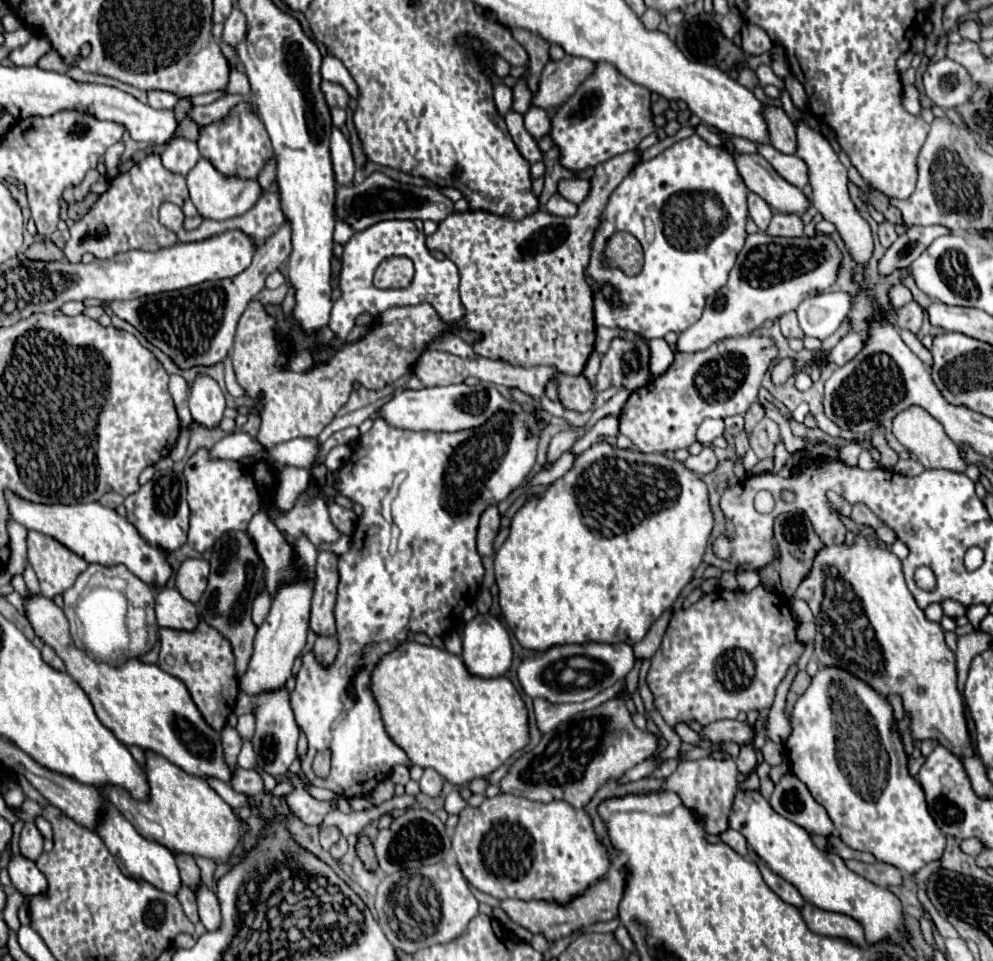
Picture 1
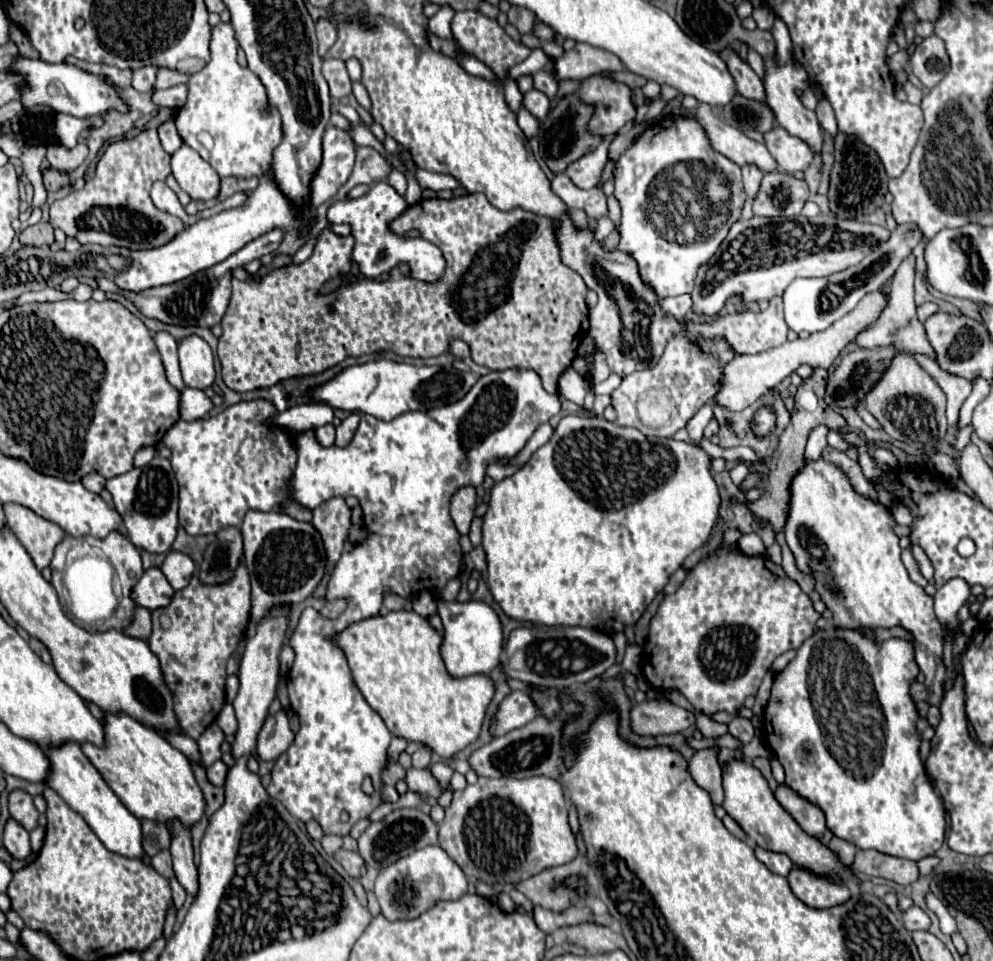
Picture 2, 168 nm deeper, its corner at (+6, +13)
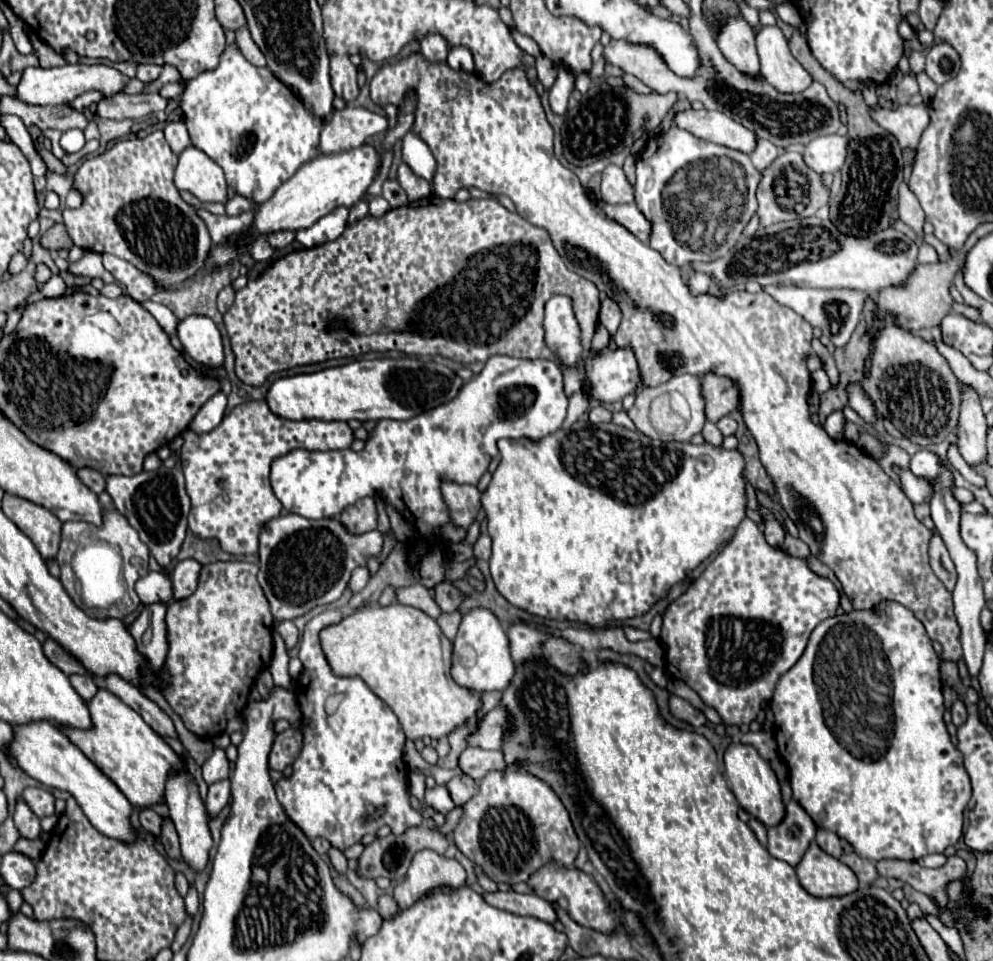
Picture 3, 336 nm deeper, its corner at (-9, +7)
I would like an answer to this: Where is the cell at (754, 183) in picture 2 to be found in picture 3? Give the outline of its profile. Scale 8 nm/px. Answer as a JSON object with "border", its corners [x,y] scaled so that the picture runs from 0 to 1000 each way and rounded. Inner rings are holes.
{"border":[[[764,145],[764,151],[760,153],[760,159],[756,161],[756,168],[758,168],[758,172],[762,174],[762,178],[768,180],[768,178],[780,168],[782,161],[784,161],[784,155],[782,155],[780,151],[776,151],[774,147]]]}

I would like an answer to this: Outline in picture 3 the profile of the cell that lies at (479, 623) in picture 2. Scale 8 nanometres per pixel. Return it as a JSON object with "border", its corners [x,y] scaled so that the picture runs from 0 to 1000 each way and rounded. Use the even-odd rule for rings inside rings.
{"border":[[[480,632],[480,634],[474,634],[470,640],[466,640],[456,671],[458,675],[456,675],[454,702],[462,713],[476,717],[480,721],[498,719],[498,717],[507,719],[515,713],[519,704],[519,690],[515,686],[513,663],[505,646],[492,634]]]}

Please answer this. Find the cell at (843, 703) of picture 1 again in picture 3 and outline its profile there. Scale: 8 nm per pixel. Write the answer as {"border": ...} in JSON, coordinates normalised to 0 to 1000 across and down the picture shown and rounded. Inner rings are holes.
{"border":[[[891,625],[885,634],[879,636],[857,636],[835,642],[833,646],[825,648],[817,663],[809,684],[784,707],[780,715],[780,723],[776,727],[776,738],[780,744],[780,771],[789,792],[795,798],[795,815],[799,819],[799,829],[807,836],[813,848],[821,854],[823,861],[835,863],[851,873],[861,888],[867,892],[887,896],[887,894],[909,894],[909,896],[923,896],[936,888],[950,888],[954,881],[962,879],[968,871],[970,858],[970,842],[978,829],[978,815],[976,806],[968,796],[968,784],[960,777],[954,757],[950,752],[950,723],[948,723],[948,707],[946,707],[946,692],[948,686],[940,677],[938,665],[932,659],[930,648],[909,630],[901,625]]]}

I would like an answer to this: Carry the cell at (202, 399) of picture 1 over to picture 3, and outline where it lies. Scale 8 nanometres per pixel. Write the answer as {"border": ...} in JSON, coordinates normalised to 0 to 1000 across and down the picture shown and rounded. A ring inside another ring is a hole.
{"border":[[[188,330],[180,336],[178,349],[188,369],[204,382],[217,384],[225,380],[225,357],[217,336],[208,330]]]}

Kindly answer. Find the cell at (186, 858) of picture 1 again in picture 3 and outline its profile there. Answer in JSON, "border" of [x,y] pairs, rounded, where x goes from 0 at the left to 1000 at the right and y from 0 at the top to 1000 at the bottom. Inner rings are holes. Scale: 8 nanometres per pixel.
{"border":[[[146,840],[140,846],[140,854],[142,854],[142,863],[152,867],[156,873],[162,871],[162,861],[164,861],[164,850],[160,846],[156,846],[154,842]]]}

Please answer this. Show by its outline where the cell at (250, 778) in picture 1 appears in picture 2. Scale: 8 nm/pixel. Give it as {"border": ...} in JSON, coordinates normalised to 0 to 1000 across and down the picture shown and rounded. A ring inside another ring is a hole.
{"border":[[[218,792],[218,794],[213,794],[213,796],[207,800],[209,813],[211,813],[213,817],[218,817],[218,819],[226,817],[226,811],[228,811],[228,802],[230,802],[230,798],[228,798],[224,792]]]}

